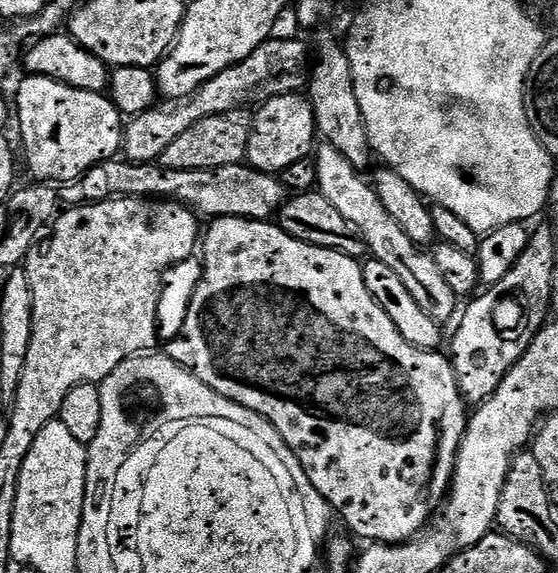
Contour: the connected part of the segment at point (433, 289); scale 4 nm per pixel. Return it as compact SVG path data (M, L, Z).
M325 144L317 147L316 161L317 193L322 194L328 204L336 207L344 220L360 228L360 236L364 236L369 257L380 264L388 264L388 268L392 268L392 272L400 276L400 281L407 286L408 292L412 292L416 304L420 304L420 308L424 308L424 312L428 312L432 320L446 324L450 317L453 319L460 310L459 295L454 294L452 288L448 288L448 280L444 280L440 268L436 268L433 253L417 246L408 236L408 232L403 232L400 224L396 224L396 219L386 211L384 204L380 204L380 196L376 196L373 185L358 175L361 174L359 167L353 166L344 156L340 156L336 148Z

